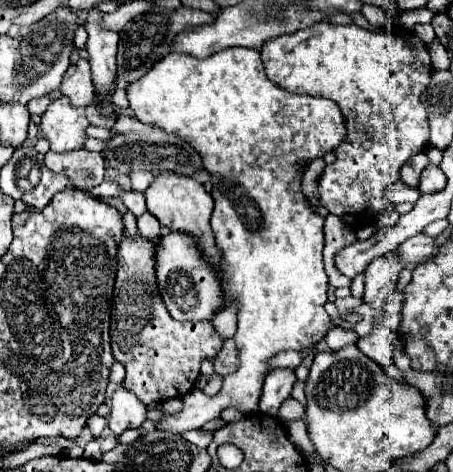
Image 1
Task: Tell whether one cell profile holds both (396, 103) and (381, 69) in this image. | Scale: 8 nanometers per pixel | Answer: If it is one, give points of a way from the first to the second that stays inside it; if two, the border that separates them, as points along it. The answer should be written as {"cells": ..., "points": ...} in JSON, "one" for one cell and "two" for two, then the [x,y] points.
{"cells":"one","points":[[386,93]]}

